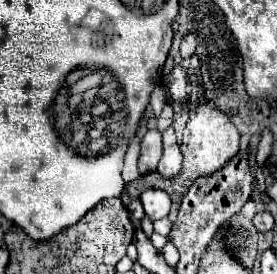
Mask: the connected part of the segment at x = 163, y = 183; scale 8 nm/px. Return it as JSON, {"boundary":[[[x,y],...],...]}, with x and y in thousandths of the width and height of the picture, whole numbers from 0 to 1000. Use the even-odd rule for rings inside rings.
{"boundary":[[[700,310],[693,339],[686,339],[686,434],[671,449],[664,471],[664,500],[657,500],[657,617],[635,646],[621,653],[592,653],[578,646],[563,624],[513,639],[505,653],[491,653],[484,668],[455,675],[455,697],[491,719],[498,690],[527,690],[527,682],[563,682],[563,690],[592,690],[599,704],[614,704],[621,726],[621,763],[614,763],[614,807],[635,807],[643,785],[643,755],[650,755],[650,726],[657,712],[679,697],[679,682],[722,646],[722,639],[765,639],[773,624],[801,617],[866,544],[866,485],[859,471],[838,456],[838,442],[816,427],[816,412],[801,412],[794,398],[780,398],[758,369],[736,361],[736,347],[715,332],[715,310]]]}

